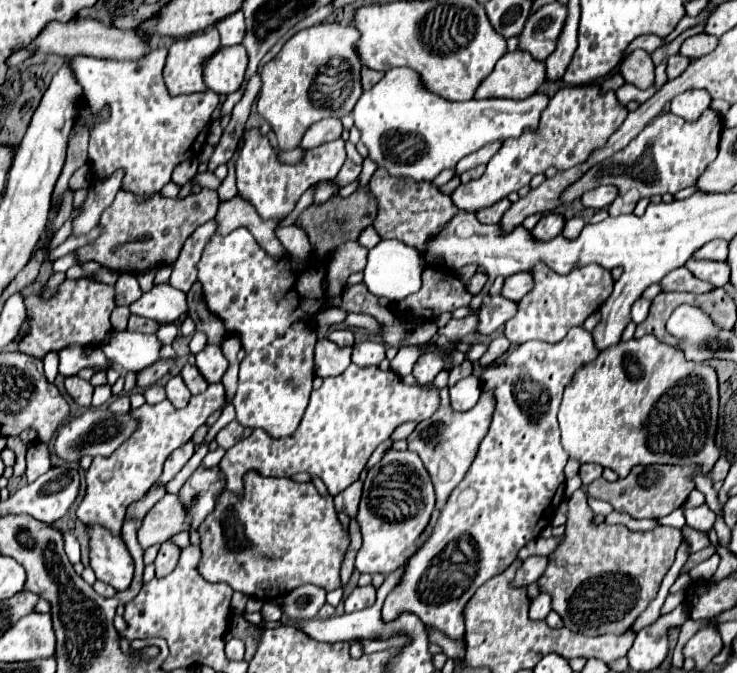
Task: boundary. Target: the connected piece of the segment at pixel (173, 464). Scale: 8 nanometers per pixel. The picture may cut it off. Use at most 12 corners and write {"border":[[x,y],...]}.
{"border":[[194,441],[184,443],[164,463],[158,483],[168,483],[194,455]]}

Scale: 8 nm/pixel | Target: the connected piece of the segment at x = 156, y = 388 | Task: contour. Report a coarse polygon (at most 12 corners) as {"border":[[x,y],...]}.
{"border":[[150,385],[144,389],[146,403],[156,403],[166,399],[162,385]]}

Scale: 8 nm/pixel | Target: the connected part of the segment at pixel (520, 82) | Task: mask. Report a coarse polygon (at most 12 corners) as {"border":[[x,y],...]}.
{"border":[[510,51],[476,91],[528,97],[546,81],[546,65]]}

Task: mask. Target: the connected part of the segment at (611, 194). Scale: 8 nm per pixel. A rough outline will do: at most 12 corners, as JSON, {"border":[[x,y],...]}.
{"border":[[602,185],[584,193],[586,207],[604,209],[618,197],[614,185]]}

